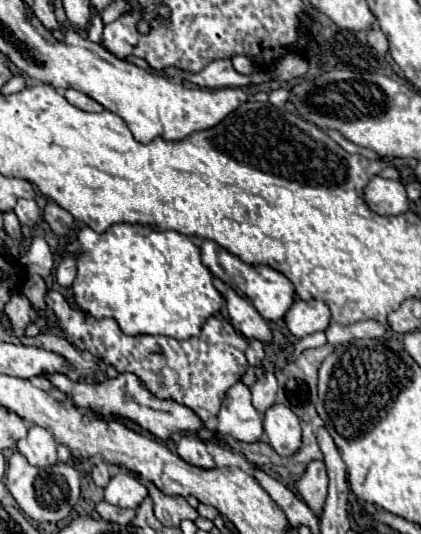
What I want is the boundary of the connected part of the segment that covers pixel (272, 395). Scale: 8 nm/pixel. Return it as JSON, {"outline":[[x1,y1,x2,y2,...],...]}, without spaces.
{"outline":[[266,372,260,380,256,380,254,386,250,386,252,392,252,406,264,414,268,408,276,404,276,376,272,372]]}

